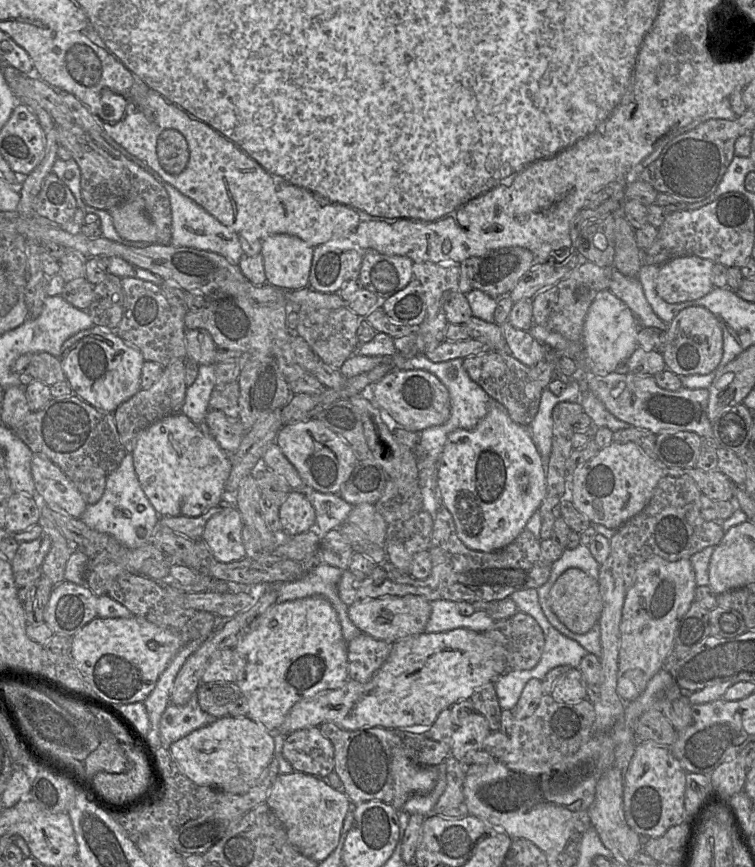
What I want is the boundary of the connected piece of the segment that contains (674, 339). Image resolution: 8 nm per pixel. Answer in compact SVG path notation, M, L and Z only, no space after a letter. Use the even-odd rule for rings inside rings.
M691 306L681 310L668 324L661 354L666 368L678 376L706 375L715 371L723 356L720 322L705 307Z

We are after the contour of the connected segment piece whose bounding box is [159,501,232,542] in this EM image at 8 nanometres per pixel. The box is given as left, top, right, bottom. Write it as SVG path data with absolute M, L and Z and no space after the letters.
M221 501L220 506L211 508L198 517L160 516L159 527L167 527L195 542L201 540L207 521L218 514L224 507L232 506Z

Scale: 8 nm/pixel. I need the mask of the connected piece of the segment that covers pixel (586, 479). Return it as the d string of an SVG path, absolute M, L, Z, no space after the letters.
M612 442L575 470L569 498L592 524L617 530L646 507L663 476L665 466L657 458L647 456L635 443Z

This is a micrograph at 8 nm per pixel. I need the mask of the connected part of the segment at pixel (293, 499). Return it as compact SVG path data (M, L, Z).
M291 490L279 506L281 531L289 536L313 529L315 510L300 490Z

